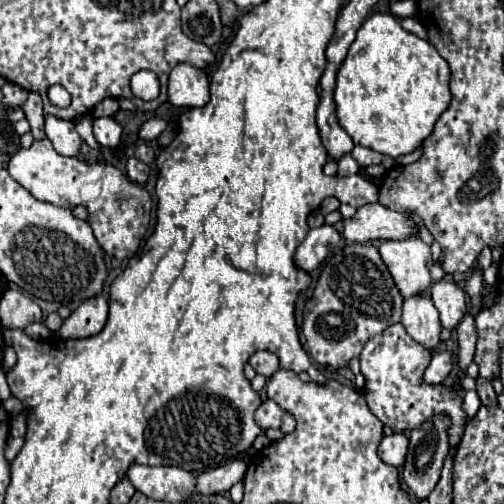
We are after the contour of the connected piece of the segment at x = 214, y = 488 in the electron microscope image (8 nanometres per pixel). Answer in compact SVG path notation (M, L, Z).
M232 460L224 466L202 472L196 478L196 490L202 494L224 494L236 482L242 482L244 472L246 472L246 462L244 460Z

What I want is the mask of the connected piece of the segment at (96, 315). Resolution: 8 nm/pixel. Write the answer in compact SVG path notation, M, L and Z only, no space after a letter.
M94 296L86 302L82 302L68 320L64 320L58 334L68 338L88 338L98 334L104 328L104 322L108 320L108 298L106 296Z

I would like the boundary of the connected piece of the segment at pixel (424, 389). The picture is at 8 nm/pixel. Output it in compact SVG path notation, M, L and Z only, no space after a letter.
M402 324L388 326L382 334L368 340L360 354L362 374L366 378L366 386L362 394L372 414L384 426L392 428L392 432L396 434L402 434L406 430L416 430L428 418L440 414L448 416L450 448L456 448L460 444L460 438L464 436L464 426L468 424L468 416L462 410L462 390L454 386L424 382L424 370L428 368L430 360L432 360L432 352L426 346L420 346L414 338L410 338Z

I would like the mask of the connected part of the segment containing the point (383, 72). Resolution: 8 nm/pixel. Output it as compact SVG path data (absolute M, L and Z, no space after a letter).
M372 14L360 26L336 76L336 116L354 144L390 158L414 152L450 102L450 68L438 50L404 30L392 14Z

